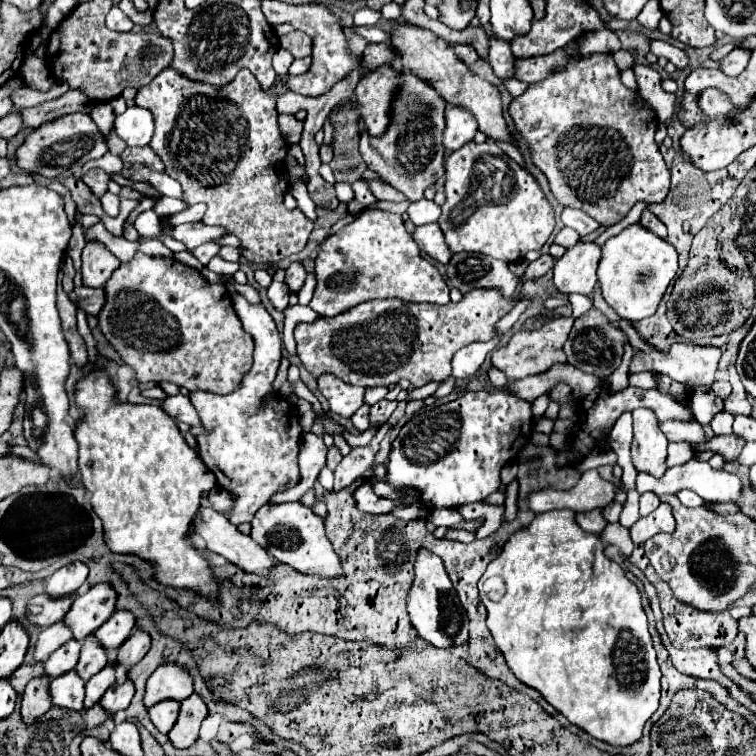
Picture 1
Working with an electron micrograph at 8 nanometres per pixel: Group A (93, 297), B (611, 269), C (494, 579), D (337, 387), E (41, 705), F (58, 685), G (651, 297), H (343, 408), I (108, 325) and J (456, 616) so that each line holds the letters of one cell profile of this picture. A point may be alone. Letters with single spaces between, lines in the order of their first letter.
A
B G
C
D H
E
F
I
J

